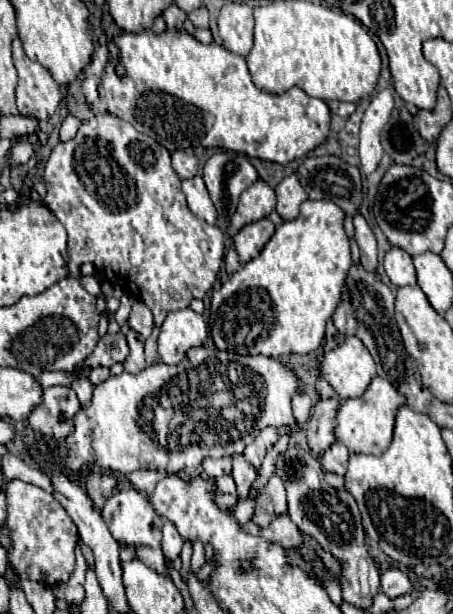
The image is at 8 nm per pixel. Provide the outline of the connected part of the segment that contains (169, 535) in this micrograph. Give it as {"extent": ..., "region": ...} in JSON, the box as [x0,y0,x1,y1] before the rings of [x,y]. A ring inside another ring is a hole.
{"extent":[161,522,183,560],"region":[[[165,522],[163,526],[163,542],[161,542],[161,550],[165,554],[167,560],[175,560],[181,552],[181,546],[183,546],[183,540],[179,536],[179,532],[175,530],[175,526],[171,522]]]}

